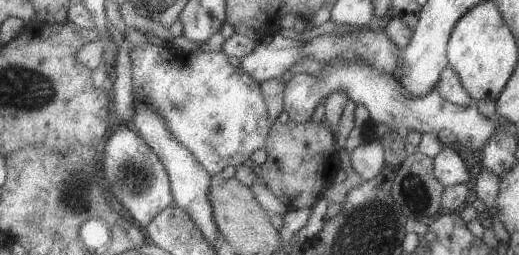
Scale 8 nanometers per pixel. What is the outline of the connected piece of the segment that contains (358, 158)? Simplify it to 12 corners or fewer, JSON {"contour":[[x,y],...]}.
{"contour":[[362,141],[348,150],[350,165],[362,181],[383,167],[379,141]]}

